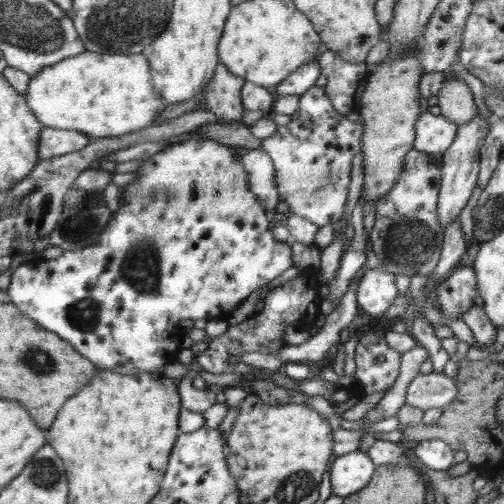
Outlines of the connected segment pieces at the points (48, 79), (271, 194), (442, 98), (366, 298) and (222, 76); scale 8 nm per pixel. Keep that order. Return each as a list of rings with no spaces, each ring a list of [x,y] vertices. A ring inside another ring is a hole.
[[[84,51],[64,58],[30,79],[26,98],[30,110],[46,127],[78,130],[92,139],[144,130],[168,108],[154,92],[152,68],[144,53],[100,55]]]
[[[240,148],[238,158],[249,172],[249,186],[257,196],[257,200],[266,210],[277,212],[276,208],[280,198],[276,190],[275,168],[271,156],[261,148]]]
[[[452,73],[452,77],[444,77],[438,92],[438,104],[441,115],[448,118],[458,128],[470,123],[478,114],[472,92],[468,84]]]
[[[381,266],[366,270],[358,289],[356,289],[357,304],[373,316],[382,315],[384,310],[392,306],[392,300],[398,297],[396,290],[396,276]]]
[[[224,64],[214,70],[214,77],[205,87],[203,96],[206,109],[216,114],[222,125],[242,124],[245,105],[241,89],[244,86],[245,79],[230,74]]]

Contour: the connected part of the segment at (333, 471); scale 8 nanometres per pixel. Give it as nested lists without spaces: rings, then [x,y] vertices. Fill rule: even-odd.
[[[359,450],[336,457],[330,466],[331,494],[348,498],[364,489],[377,468],[372,462],[367,453]]]

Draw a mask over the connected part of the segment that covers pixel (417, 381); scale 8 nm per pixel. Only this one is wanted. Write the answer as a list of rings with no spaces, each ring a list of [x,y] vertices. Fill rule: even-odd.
[[[443,372],[418,374],[408,383],[405,405],[421,409],[438,408],[444,411],[458,395],[456,378],[445,376]]]

